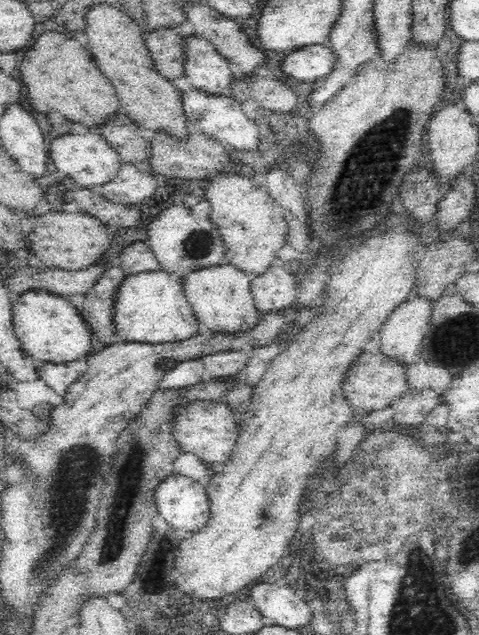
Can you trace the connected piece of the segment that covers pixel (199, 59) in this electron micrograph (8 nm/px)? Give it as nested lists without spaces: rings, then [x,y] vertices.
[[[196,36],[187,38],[183,75],[197,91],[223,97],[231,96],[231,84],[237,80],[229,60],[208,40]]]

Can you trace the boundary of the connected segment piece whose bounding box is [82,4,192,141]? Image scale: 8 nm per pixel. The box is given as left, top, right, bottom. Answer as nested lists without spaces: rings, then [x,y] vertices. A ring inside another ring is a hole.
[[[95,4],[86,13],[87,25],[82,36],[104,76],[116,86],[122,114],[151,133],[164,131],[178,141],[190,133],[184,114],[183,92],[170,84],[155,68],[145,45],[145,33],[119,6]]]

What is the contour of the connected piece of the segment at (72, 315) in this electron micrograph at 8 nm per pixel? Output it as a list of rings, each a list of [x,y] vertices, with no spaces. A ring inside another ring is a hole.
[[[30,291],[15,297],[12,305],[14,314],[15,335],[19,338],[21,349],[26,351],[32,358],[40,363],[81,365],[86,358],[92,354],[92,342],[90,332],[82,320],[80,310],[65,297],[56,296],[49,292]]]

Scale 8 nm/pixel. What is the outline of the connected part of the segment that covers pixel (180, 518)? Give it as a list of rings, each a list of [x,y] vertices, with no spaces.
[[[176,473],[156,488],[155,499],[159,515],[169,526],[183,529],[188,535],[201,531],[210,520],[205,482]]]

